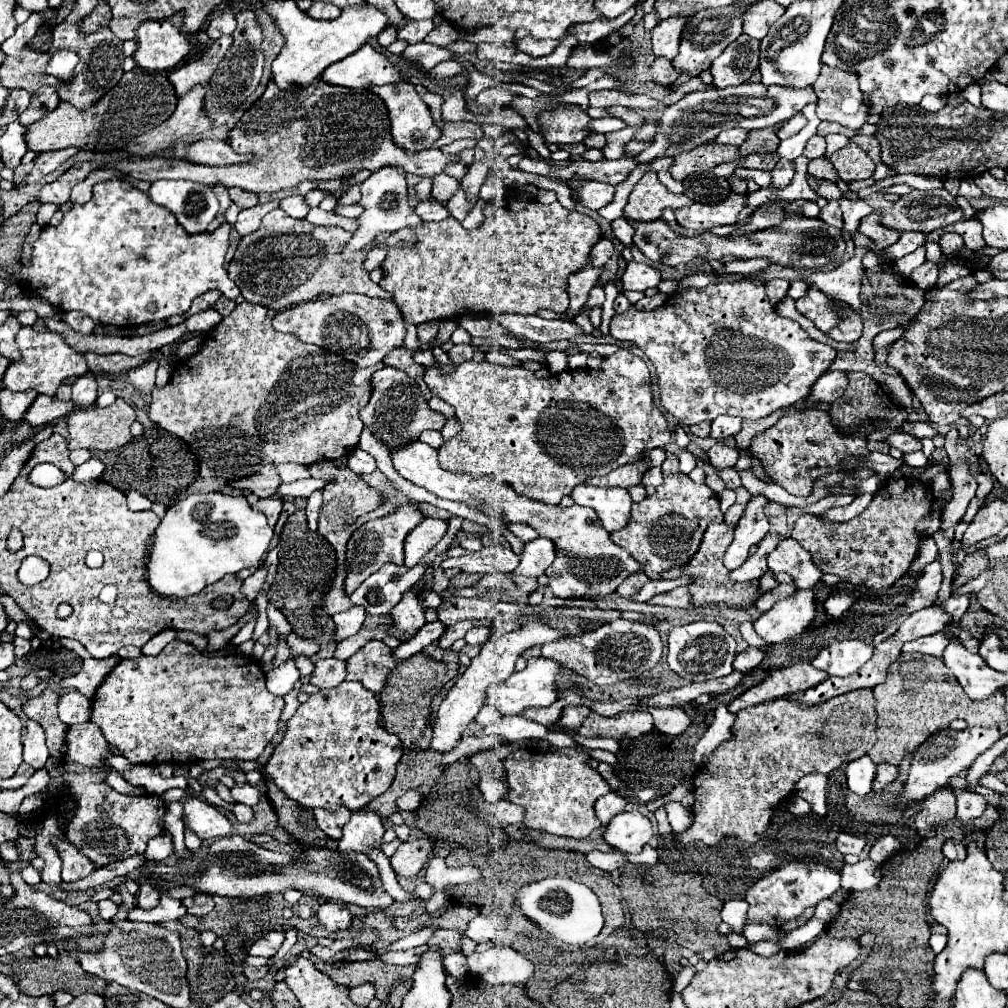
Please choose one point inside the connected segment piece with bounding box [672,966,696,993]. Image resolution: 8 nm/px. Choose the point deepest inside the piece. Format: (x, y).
(682, 980)

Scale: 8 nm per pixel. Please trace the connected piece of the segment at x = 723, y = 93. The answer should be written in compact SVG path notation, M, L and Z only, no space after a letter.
M744 83L736 87L726 87L726 89L712 87L706 91L688 93L680 101L664 109L664 115L660 119L660 129L654 137L654 143L646 151L642 151L636 157L636 161L650 163L660 157L676 157L678 153L692 151L694 147L714 141L722 129L742 127L746 131L752 131L752 129L764 129L764 127L788 121L790 117L800 113L804 105L814 103L814 101L816 101L814 91L794 91L788 87L766 87L762 83Z

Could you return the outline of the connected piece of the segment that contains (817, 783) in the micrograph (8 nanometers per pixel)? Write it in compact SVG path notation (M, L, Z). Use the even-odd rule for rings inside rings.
M810 773L802 777L796 785L796 797L808 801L812 807L812 813L816 813L818 817L824 817L828 811L826 809L826 785L828 785L828 777L818 775L818 773Z

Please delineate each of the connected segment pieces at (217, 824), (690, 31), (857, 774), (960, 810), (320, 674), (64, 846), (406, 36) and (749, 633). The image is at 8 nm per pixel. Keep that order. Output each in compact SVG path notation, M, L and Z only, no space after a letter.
M173 788L164 793L164 801L180 801L182 803L182 821L184 825L194 831L202 841L226 837L232 831L230 821L208 801L200 797L186 799L185 790Z
M732 7L698 11L684 25L684 31L680 37L680 49L678 49L678 55L672 59L672 65L678 73L686 73L688 77L698 77L702 71L708 71L712 61L740 35L742 35L742 17L738 19L738 15L734 15Z
M864 755L846 767L846 777L850 791L854 791L856 795L866 795L872 789L872 781L876 777L876 765L868 759L868 755Z
M960 791L960 795L956 797L956 819L960 821L970 821L976 819L984 813L986 809L986 801L982 795L970 793L970 791Z
M318 659L314 663L314 673L310 675L310 683L318 689L336 687L345 680L346 667L340 659Z
M54 837L52 845L56 847L62 859L62 881L64 883L80 881L98 869L98 865L90 861L86 855L82 855L66 837Z
M424 19L424 21L410 21L404 29L398 31L398 39L406 41L408 45L414 45L414 43L420 43L424 41L424 37L434 29L434 23L432 19Z
M744 621L744 625L740 625L740 631L742 631L744 641L746 641L750 647L764 647L764 645L766 645L766 643L756 635L756 631L750 627L750 621Z

